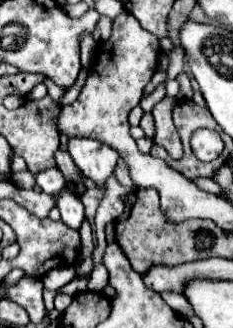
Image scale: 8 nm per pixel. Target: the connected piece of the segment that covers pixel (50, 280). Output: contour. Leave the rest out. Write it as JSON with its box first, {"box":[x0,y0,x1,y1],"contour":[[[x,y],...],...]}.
{"box":[42,266,76,290],"contour":[[[64,266],[64,268],[54,268],[48,274],[42,276],[42,284],[46,290],[58,290],[64,284],[68,284],[72,278],[76,276],[76,270],[72,266]]]}

